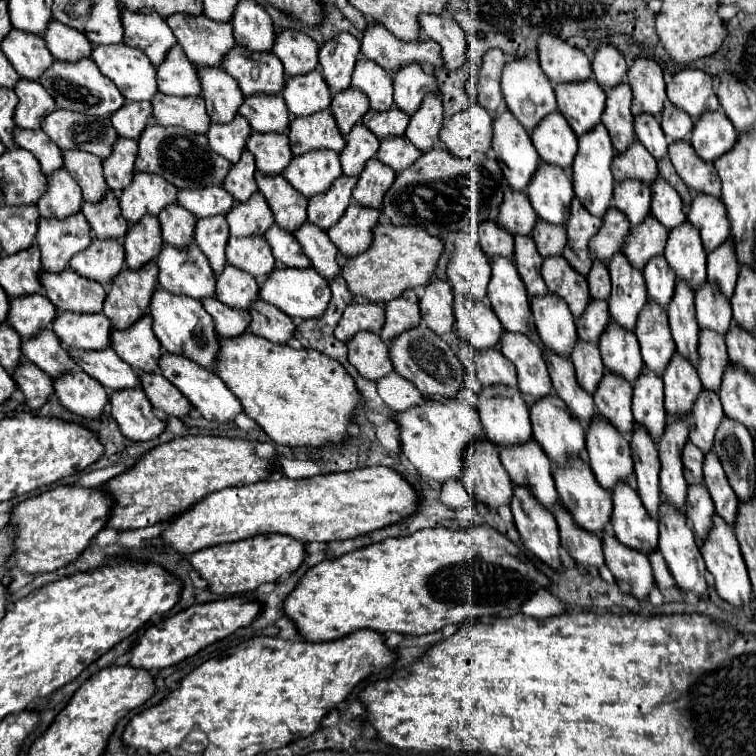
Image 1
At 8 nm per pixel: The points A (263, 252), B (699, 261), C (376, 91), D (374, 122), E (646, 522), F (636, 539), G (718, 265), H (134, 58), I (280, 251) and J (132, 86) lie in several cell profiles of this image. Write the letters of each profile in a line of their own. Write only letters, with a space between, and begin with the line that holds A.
A
B
C
D
E F
G
H J
I

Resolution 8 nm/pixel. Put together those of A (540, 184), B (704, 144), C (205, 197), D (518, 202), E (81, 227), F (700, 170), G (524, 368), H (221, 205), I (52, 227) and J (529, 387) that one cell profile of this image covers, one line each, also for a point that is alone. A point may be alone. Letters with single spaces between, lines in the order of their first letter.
A
B
C H
D
E I
F
G J

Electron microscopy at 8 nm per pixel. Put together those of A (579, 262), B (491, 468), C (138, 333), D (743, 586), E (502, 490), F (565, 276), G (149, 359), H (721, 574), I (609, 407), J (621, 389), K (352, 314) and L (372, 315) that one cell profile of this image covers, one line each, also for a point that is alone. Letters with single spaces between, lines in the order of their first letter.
A
B E
C G
D H
F
I J
K L

